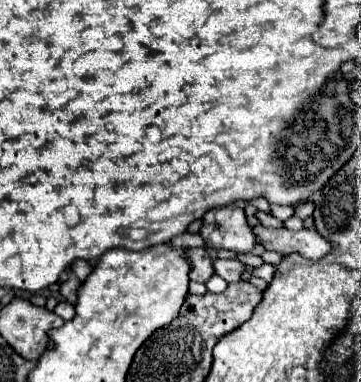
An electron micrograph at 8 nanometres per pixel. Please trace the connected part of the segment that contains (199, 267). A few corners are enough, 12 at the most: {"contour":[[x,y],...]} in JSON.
{"contour":[[205,247],[189,249],[191,281],[207,283],[213,257]]}

